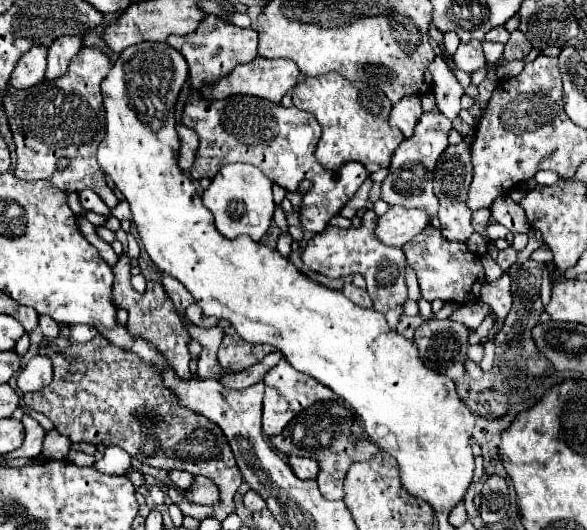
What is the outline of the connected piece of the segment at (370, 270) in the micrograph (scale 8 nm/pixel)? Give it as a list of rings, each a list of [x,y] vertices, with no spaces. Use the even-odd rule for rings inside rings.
[[[364,212],[362,216],[362,224],[358,228],[332,228],[326,226],[324,232],[316,234],[314,238],[310,238],[304,246],[302,252],[302,262],[318,272],[324,274],[328,278],[340,278],[340,258],[344,258],[344,274],[354,276],[354,274],[362,274],[366,284],[368,284],[368,294],[374,302],[374,310],[382,312],[390,324],[390,328],[396,328],[400,316],[402,316],[402,306],[408,300],[408,288],[406,288],[406,256],[402,252],[402,248],[390,248],[386,244],[382,244],[376,236],[374,236],[374,228],[376,228],[378,216],[374,212]]]

